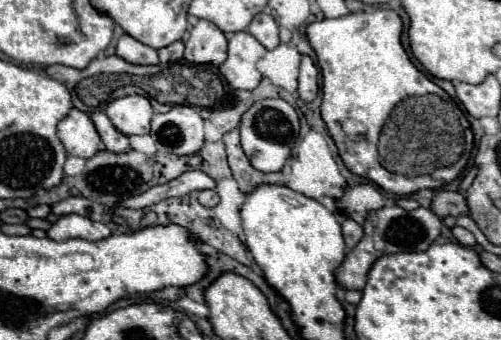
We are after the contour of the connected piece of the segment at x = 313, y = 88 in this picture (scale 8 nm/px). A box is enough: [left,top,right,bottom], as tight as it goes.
[298,56,318,102]

